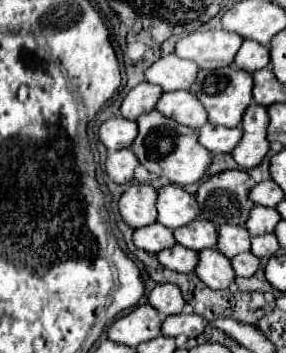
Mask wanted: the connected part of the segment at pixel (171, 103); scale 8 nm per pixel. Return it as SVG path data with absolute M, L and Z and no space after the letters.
M191 91L165 93L155 109L165 117L171 117L177 123L189 125L193 129L199 129L209 121L207 111L203 111L203 105L199 103L199 99L195 99L195 95L191 95Z

